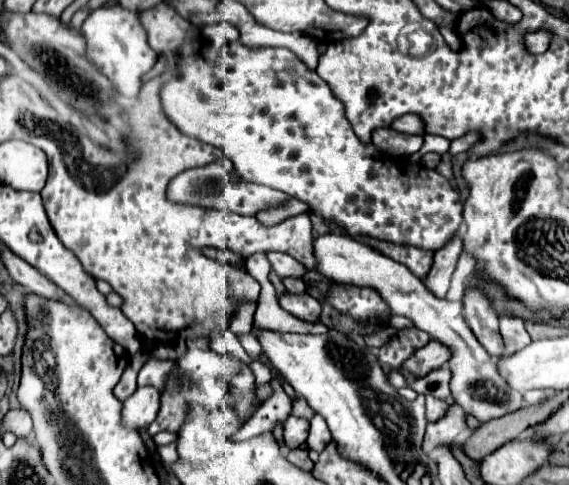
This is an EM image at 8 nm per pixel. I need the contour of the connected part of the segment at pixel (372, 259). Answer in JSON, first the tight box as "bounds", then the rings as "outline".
{"bounds":[313,233,523,421],"outline":[[[327,233],[313,239],[313,255],[315,255],[315,271],[337,283],[351,283],[359,287],[373,287],[381,293],[385,303],[389,305],[393,315],[409,317],[417,329],[427,331],[435,341],[447,345],[453,351],[449,361],[451,367],[451,393],[453,399],[465,409],[465,413],[475,415],[479,421],[489,421],[495,417],[503,417],[523,405],[521,393],[507,387],[507,383],[497,373],[497,367],[491,355],[481,347],[471,329],[467,327],[461,315],[459,301],[447,301],[435,297],[425,283],[415,277],[405,265],[381,255],[379,251],[343,235]]]}

